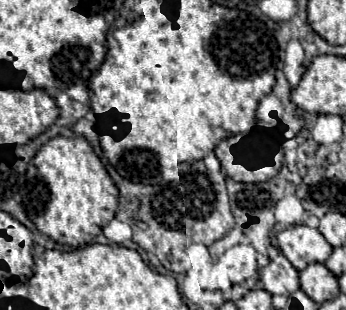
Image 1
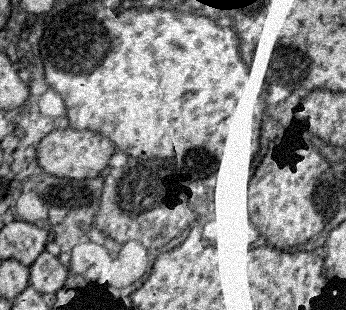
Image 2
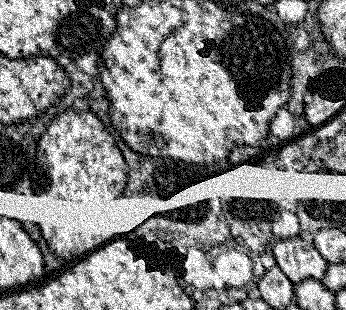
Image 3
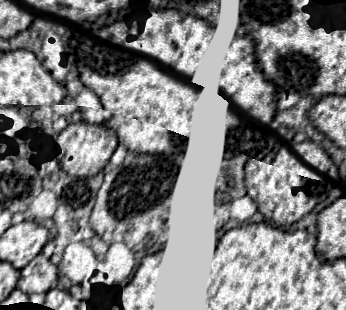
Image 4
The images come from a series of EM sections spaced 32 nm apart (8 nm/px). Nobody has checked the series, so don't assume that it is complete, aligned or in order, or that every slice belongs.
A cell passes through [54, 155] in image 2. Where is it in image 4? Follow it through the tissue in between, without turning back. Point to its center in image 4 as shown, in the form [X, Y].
[82, 150]

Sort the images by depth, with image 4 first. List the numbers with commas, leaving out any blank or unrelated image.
4, 1, 2, 3

